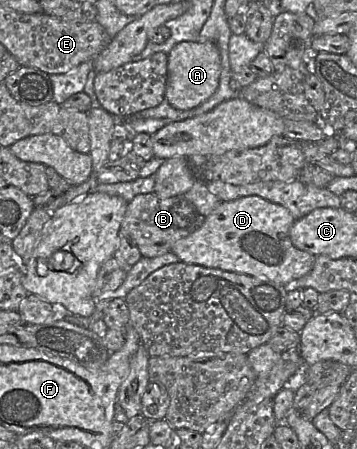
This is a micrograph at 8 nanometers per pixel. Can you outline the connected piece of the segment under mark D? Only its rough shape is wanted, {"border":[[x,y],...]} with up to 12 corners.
{"border":[[221,201],[172,246],[187,264],[284,286],[316,256],[286,207]]}

